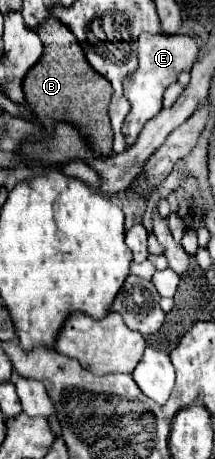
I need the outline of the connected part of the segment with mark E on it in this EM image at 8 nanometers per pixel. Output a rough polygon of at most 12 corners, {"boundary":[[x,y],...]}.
{"boundary":[[143,35],[139,69],[125,81],[127,149],[161,111],[165,89],[191,71],[187,35]]}

